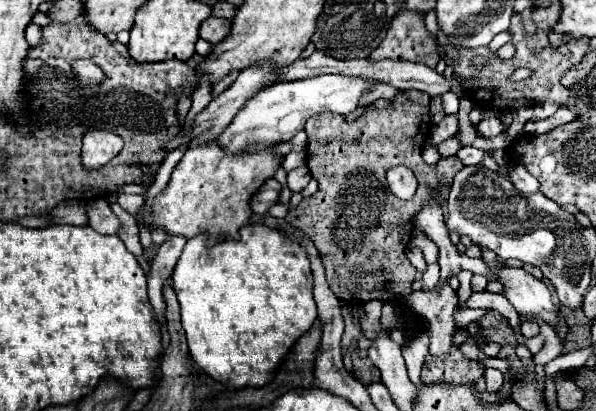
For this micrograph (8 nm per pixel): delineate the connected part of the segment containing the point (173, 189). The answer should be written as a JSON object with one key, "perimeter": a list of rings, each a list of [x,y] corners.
{"perimeter":[[[215,140],[203,146],[193,144],[175,166],[167,188],[155,198],[145,200],[137,220],[149,230],[163,228],[165,232],[187,240],[199,234],[207,234],[211,244],[235,238],[239,228],[251,218],[251,194],[255,194],[255,190],[273,176],[281,160],[283,156],[275,156],[273,148],[265,148],[257,154],[227,156]]]}

